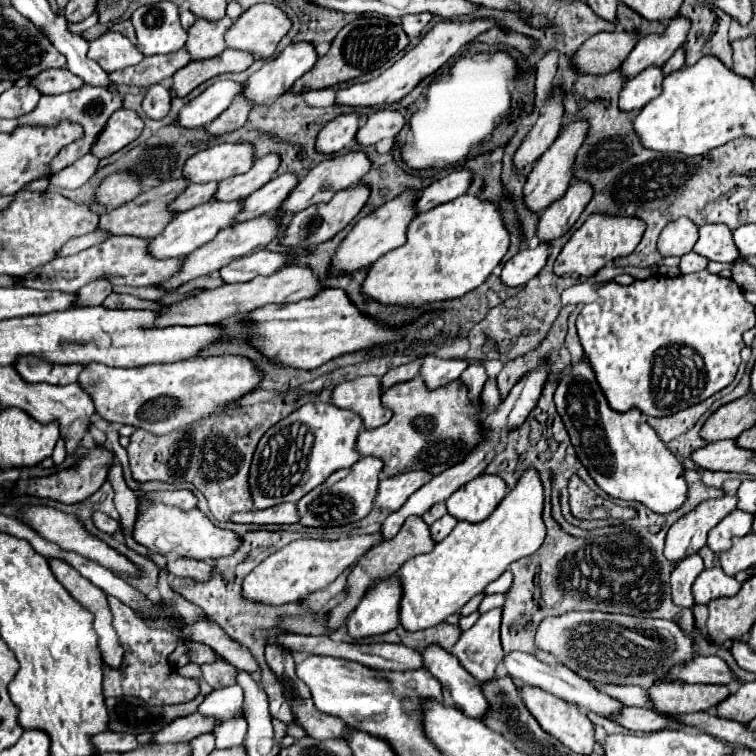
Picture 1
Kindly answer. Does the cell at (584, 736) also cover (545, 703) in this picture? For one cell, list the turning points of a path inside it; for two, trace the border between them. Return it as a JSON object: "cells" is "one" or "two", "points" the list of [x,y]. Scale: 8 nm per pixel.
{"cells":"one","points":[[562,722]]}

